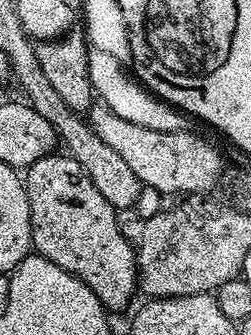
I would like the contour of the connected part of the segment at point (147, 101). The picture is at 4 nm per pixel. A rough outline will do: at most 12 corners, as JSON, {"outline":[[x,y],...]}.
{"outline":[[82,24],[92,89],[126,122],[180,133],[193,119],[153,96],[124,52],[104,52],[100,28]]}

